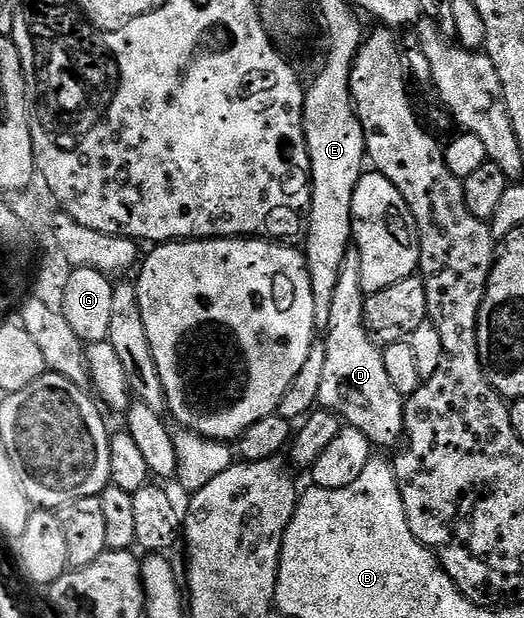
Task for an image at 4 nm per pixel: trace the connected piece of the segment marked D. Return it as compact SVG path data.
M351 247L341 263L337 287L333 290L333 303L330 304L329 327L325 334L325 371L321 374L319 405L334 413L340 422L361 431L361 435L368 437L372 446L398 446L405 437L405 399L397 387L393 387L393 382L385 372L382 348L375 345L365 331L366 302L367 297L361 287L361 259L358 251Z

